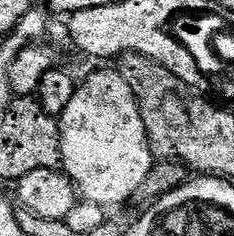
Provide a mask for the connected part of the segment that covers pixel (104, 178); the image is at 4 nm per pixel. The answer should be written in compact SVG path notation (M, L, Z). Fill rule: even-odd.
M117 71L94 73L79 84L60 118L62 164L85 200L103 207L127 204L153 168L156 157L142 122L138 100Z

